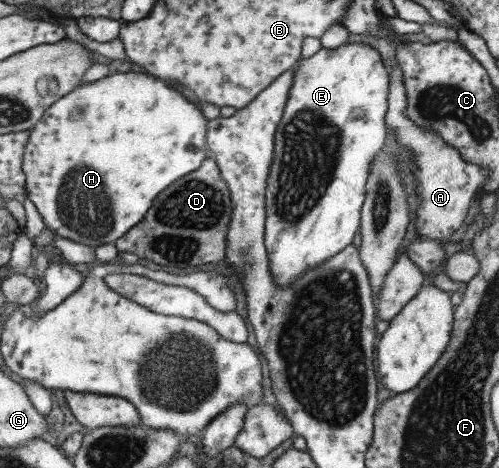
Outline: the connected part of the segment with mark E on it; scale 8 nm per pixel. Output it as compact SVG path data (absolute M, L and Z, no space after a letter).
M347 43L335 49L320 48L313 56L302 58L294 66L294 85L290 91L290 99L287 102L282 122L277 128L275 139L275 158L271 166L271 174L267 180L267 222L266 222L266 244L270 250L271 269L275 277L275 283L279 287L291 287L299 277L307 275L311 268L317 268L319 264L325 263L331 256L337 255L343 248L349 246L359 224L359 209L361 201L366 199L366 182L369 180L371 162L373 156L379 154L383 149L385 141L384 114L386 113L388 96L388 77L385 67L379 58L377 51L367 44Z

